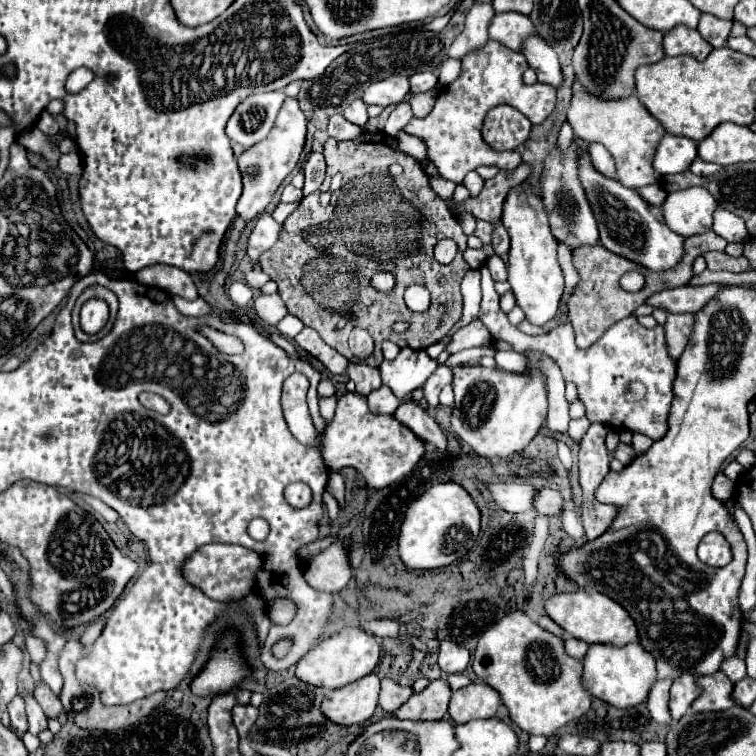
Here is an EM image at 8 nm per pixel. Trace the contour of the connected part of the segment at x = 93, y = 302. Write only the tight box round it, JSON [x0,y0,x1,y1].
[81,299,109,335]

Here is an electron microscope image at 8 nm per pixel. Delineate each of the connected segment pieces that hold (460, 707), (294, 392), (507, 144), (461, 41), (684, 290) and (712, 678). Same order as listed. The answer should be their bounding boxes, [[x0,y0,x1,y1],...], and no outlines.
[[449,683,501,723],[281,375,318,445],[483,105,531,151],[447,3,495,59],[647,283,721,313],[693,671,735,711]]

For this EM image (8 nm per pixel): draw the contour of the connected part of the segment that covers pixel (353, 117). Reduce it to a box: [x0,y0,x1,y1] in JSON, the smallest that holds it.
[343,99,367,127]

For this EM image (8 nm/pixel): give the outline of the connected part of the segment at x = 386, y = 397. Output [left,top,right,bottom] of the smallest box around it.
[367,387,401,415]

